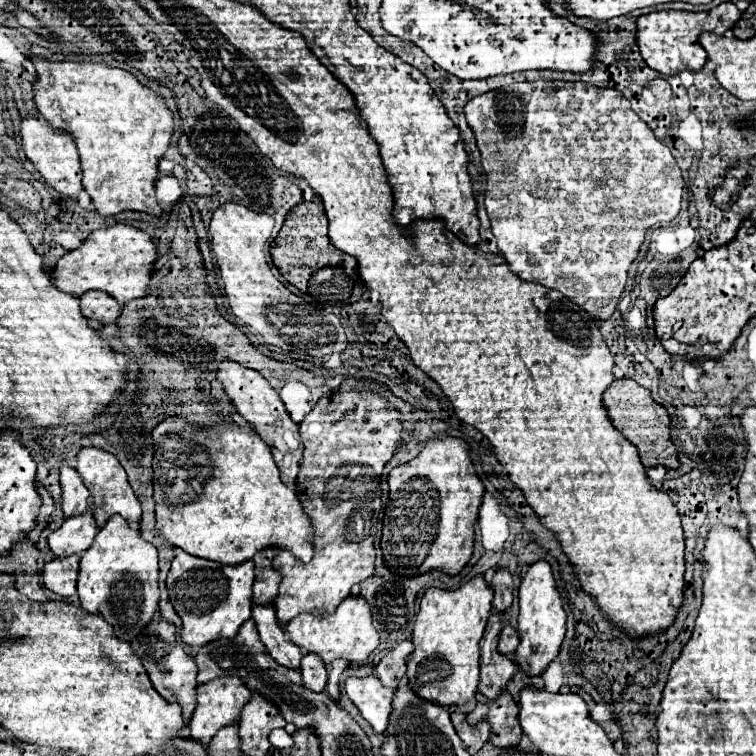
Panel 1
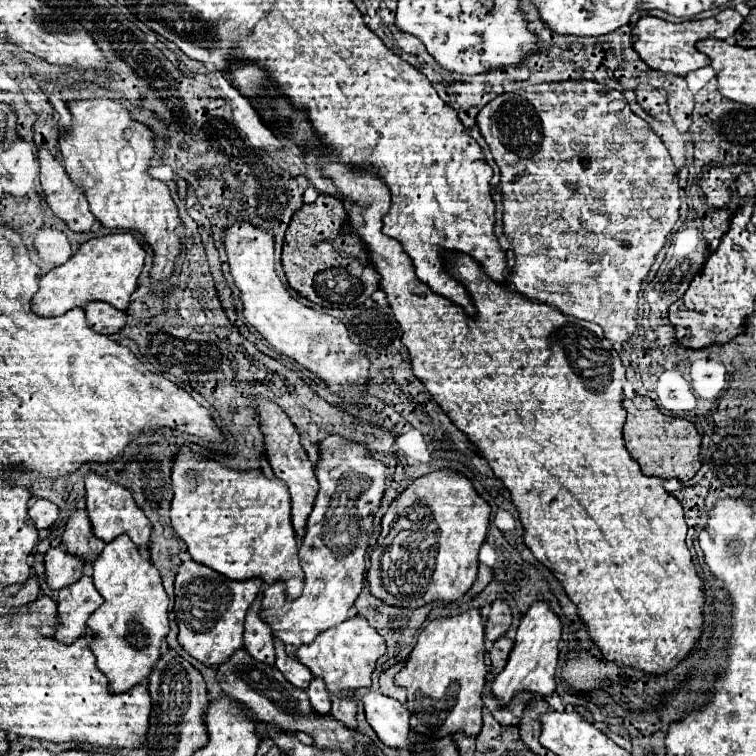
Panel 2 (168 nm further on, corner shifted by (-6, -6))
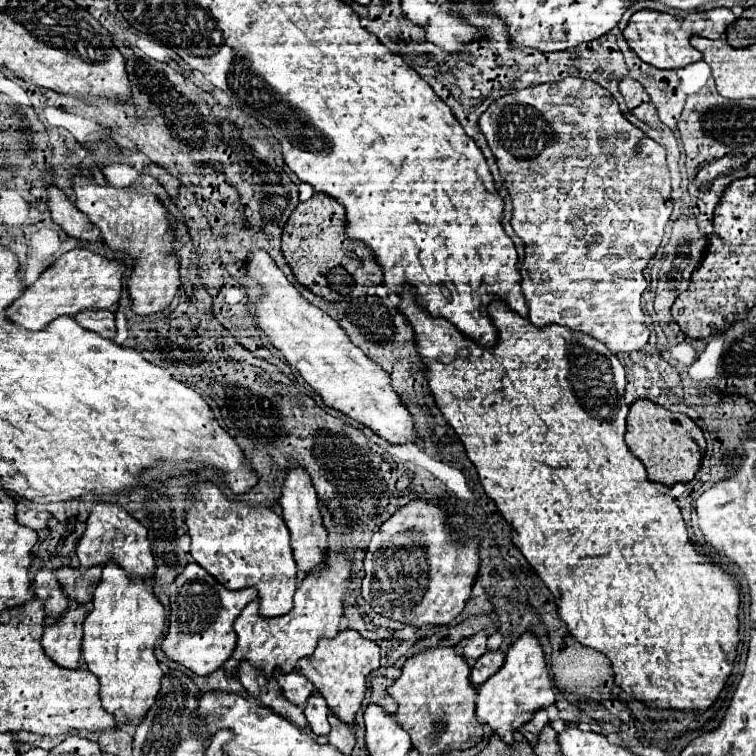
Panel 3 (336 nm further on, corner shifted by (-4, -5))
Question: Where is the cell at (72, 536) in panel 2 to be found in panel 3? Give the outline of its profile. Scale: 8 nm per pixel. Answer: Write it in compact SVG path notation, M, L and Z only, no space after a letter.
M90 567L84 571L74 569L72 573L68 573L64 577L56 577L56 579L62 581L60 585L64 585L64 595L68 595L70 601L90 605L92 591L96 591L96 587L100 583L100 573L102 573L102 567Z

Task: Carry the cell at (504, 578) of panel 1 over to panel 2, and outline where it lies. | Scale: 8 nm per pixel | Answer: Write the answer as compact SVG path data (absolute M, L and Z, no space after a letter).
M494 600L488 620L486 620L486 640L498 640L500 636L504 636L508 632L512 624L512 610L508 606L506 600Z

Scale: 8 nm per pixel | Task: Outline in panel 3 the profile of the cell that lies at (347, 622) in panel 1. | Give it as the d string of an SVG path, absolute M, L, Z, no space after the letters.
M342 631L334 639L322 639L312 657L300 659L300 673L316 687L316 691L326 699L330 713L342 723L352 725L356 711L360 709L366 693L366 677L380 667L380 647L374 641L364 639L358 631Z

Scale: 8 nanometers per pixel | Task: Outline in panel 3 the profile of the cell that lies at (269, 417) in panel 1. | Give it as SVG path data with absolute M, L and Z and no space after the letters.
M302 469L288 471L284 479L280 507L282 507L282 519L286 527L290 529L290 547L294 553L298 573L308 575L308 571L314 571L316 567L320 567L320 563L324 563L324 551L328 547L328 537L326 537L324 523L322 523L322 513L318 509L318 497L316 497L316 491L306 471Z

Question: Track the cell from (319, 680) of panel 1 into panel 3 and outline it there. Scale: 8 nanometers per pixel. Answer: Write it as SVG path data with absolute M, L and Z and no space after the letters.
M312 693L306 707L304 707L304 715L308 719L308 727L312 729L314 735L328 735L330 731L330 723L328 723L328 705L324 701L322 695Z

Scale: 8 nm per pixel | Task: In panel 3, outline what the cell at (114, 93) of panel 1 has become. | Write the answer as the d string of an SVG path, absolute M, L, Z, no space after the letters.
M76 175L74 177L74 193L78 197L76 207L88 215L90 223L94 223L100 233L102 233L102 241L112 249L112 251L120 251L126 253L134 265L140 267L132 267L132 275L128 277L128 297L132 301L132 311L136 315L154 315L154 313L162 313L172 299L178 293L180 287L180 277L178 277L178 259L172 255L174 245L176 245L176 237L170 233L170 223L168 223L168 209L158 201L158 197L154 195L140 195L134 193L134 189L116 189L112 185L96 185L90 177L82 177Z

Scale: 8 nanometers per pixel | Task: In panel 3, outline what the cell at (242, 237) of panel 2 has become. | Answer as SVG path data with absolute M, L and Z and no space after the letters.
M256 249L250 253L246 259L246 275L254 277L264 289L264 297L256 303L260 329L268 335L272 345L282 351L286 361L298 369L302 379L322 397L326 407L370 427L378 437L392 445L416 441L414 421L398 393L392 389L388 373L368 359L328 313L308 303L266 251Z

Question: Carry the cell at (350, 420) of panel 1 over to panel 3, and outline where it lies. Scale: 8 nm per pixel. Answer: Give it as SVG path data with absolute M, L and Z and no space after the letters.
M340 511L338 515L332 515L332 527L328 531L330 549L326 557L326 567L322 571L314 571L304 577L294 595L294 609L290 613L274 619L262 619L258 615L258 599L242 609L242 613L234 621L234 631L238 635L236 649L232 657L224 663L226 677L234 677L244 659L254 669L260 669L268 679L272 677L274 669L280 669L282 673L292 673L296 669L298 659L310 657L320 639L338 633L338 625L344 611L342 599L350 583L350 567L352 567L352 561L348 561L346 555L342 553L342 543L348 537L346 529L348 529L346 515Z

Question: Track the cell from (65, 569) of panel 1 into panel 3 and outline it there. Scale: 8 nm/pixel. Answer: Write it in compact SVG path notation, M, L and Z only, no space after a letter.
M74 605L58 621L44 627L42 647L52 661L66 669L78 669L82 663L82 623L88 615L86 605Z

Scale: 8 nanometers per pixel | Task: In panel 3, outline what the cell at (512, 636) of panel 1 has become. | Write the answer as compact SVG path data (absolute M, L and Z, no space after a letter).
M488 651L488 653L484 653L472 667L472 673L470 673L472 685L480 687L480 683L490 679L502 667L502 663L504 663L504 653L502 651Z

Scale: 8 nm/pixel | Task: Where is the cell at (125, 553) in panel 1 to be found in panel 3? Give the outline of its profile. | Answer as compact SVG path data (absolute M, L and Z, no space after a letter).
M114 563L102 569L102 581L96 587L92 603L94 609L84 621L82 661L100 681L102 707L122 725L140 723L156 701L164 675L154 655L154 643L166 623L164 607L142 579L130 579Z

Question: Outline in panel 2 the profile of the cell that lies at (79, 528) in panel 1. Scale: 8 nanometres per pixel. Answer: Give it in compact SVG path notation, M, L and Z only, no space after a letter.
M62 544L50 548L44 556L44 562L46 562L46 582L52 590L60 590L88 572L88 562L76 554L70 554Z

